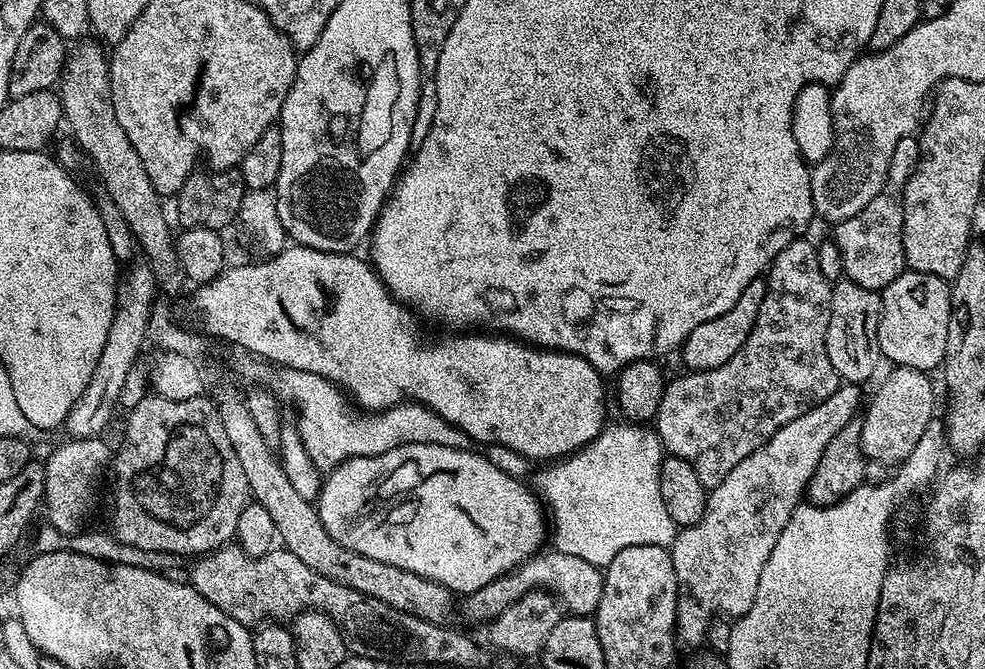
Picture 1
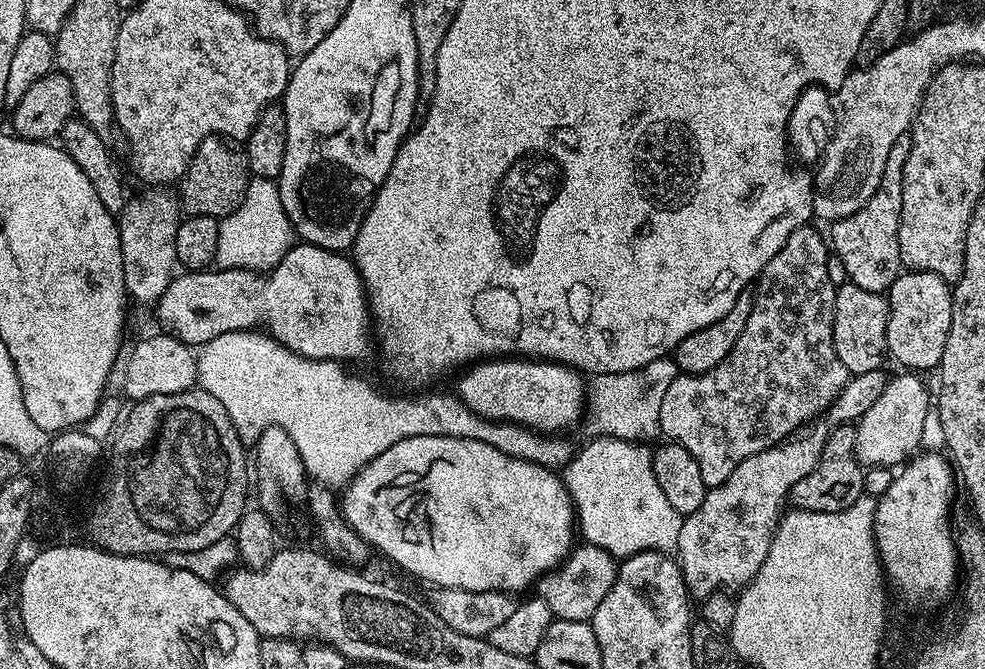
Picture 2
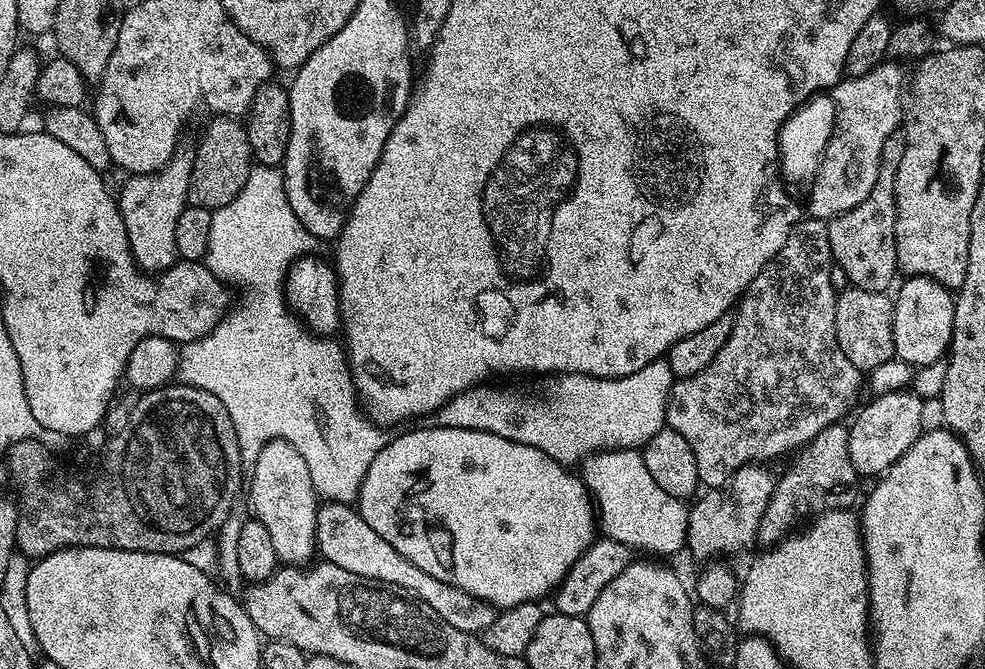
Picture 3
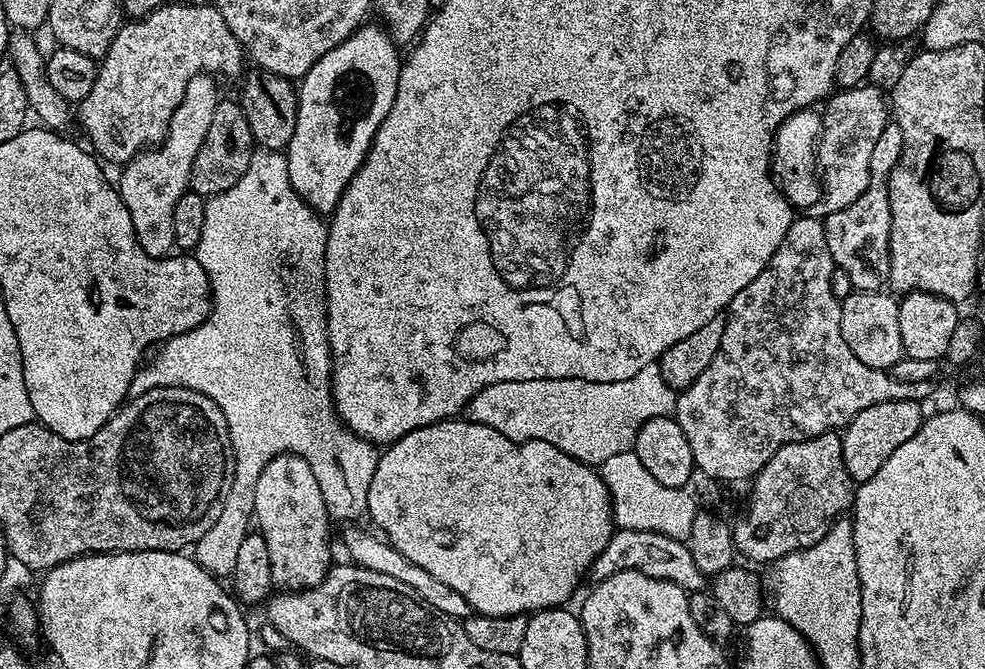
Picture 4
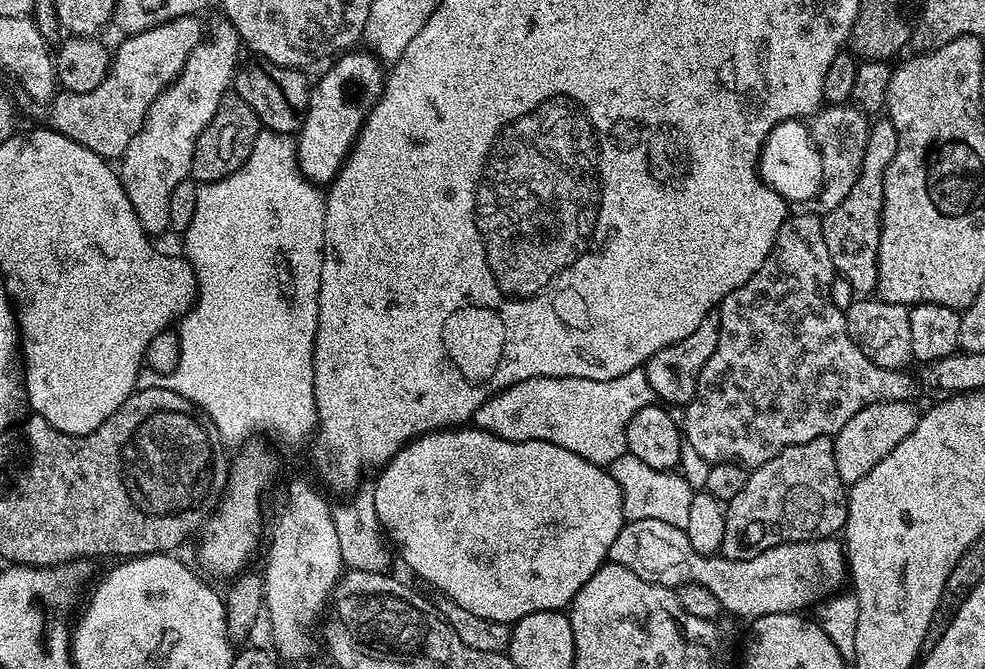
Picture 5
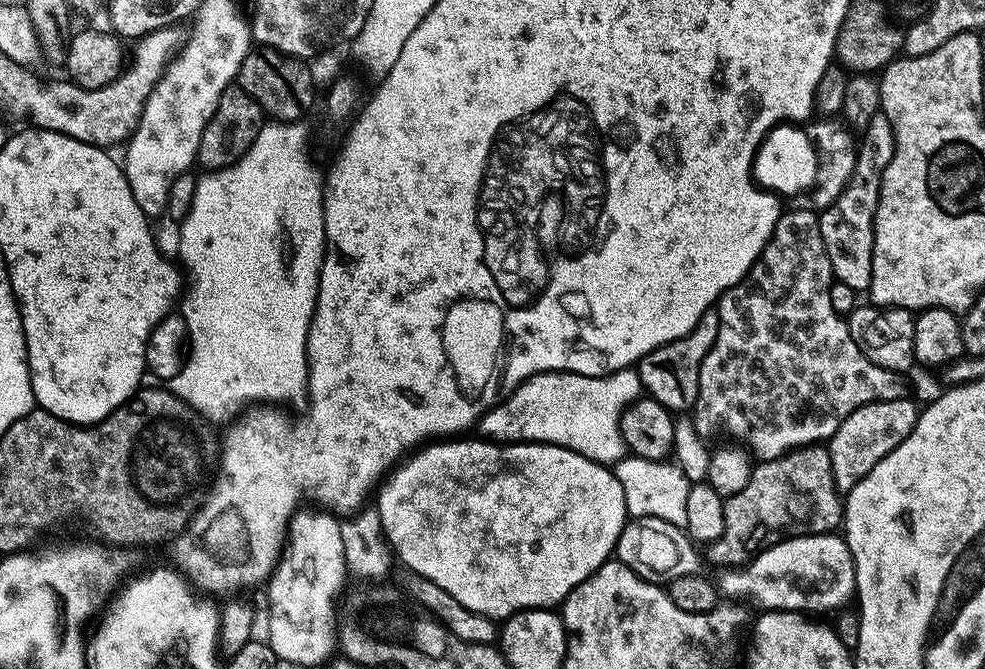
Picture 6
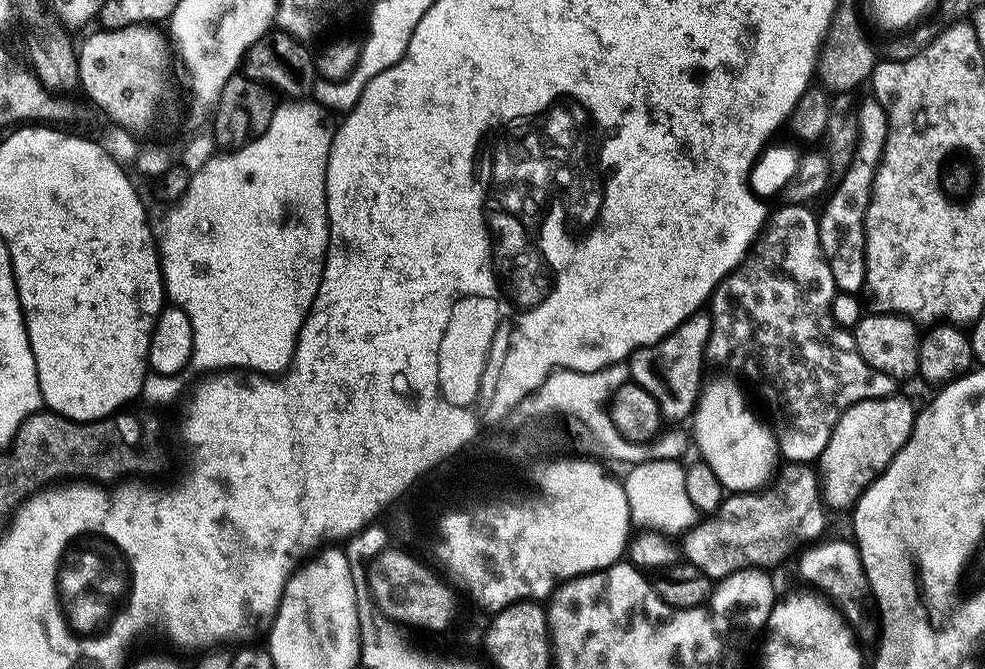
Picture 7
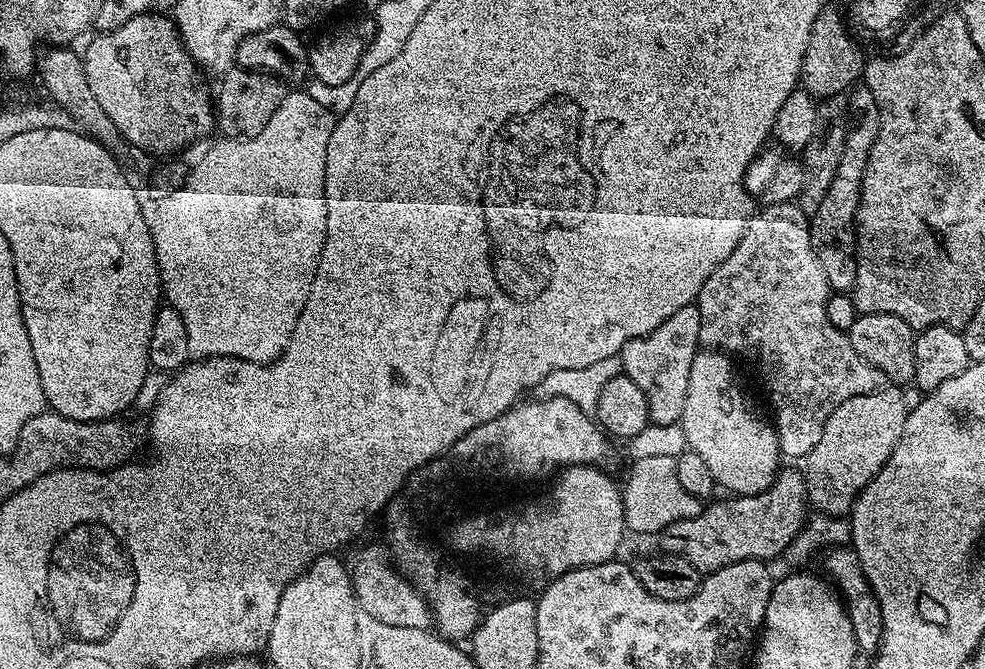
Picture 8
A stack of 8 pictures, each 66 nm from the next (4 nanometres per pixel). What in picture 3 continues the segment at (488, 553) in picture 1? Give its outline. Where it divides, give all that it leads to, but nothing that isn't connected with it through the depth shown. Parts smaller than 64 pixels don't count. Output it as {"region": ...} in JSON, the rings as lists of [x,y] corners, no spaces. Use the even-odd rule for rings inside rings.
{"region":[[[416,428],[413,432],[404,432],[401,436],[393,435],[388,445],[370,462],[370,470],[366,470],[366,478],[360,487],[358,511],[366,526],[374,530],[374,534],[382,534],[402,558],[410,558],[418,570],[426,570],[426,574],[434,574],[434,578],[442,578],[442,582],[450,582],[450,586],[458,586],[466,590],[466,594],[474,594],[497,608],[516,608],[519,604],[531,604],[543,601],[543,596],[555,593],[560,583],[578,558],[591,546],[598,536],[598,513],[594,507],[592,495],[583,479],[576,476],[571,467],[558,463],[550,454],[542,454],[534,446],[526,446],[518,442],[510,442],[510,438],[502,438],[498,434],[490,434],[486,430],[462,430],[461,428]]]}

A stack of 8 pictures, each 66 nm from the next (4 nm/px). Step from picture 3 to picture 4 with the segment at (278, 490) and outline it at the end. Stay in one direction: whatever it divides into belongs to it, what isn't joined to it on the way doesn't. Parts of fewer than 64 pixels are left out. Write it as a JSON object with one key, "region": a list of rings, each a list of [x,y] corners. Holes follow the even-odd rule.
{"region":[[[285,454],[276,456],[258,474],[254,486],[254,524],[261,536],[266,538],[266,550],[270,550],[272,582],[280,590],[303,590],[322,582],[328,575],[328,524],[330,517],[326,502],[322,502],[322,490],[310,470],[310,462],[301,456]]]}

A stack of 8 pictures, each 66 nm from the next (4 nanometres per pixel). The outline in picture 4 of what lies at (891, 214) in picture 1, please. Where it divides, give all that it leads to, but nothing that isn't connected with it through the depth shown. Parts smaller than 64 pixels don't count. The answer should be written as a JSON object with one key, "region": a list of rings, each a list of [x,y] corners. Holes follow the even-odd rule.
{"region":[[[890,122],[882,130],[878,143],[874,146],[870,158],[870,180],[866,188],[846,210],[834,210],[834,214],[823,217],[826,246],[830,246],[830,258],[838,270],[850,277],[853,289],[857,292],[878,292],[888,284],[890,272],[890,174],[894,166],[898,166],[898,158],[902,158],[902,126]]]}

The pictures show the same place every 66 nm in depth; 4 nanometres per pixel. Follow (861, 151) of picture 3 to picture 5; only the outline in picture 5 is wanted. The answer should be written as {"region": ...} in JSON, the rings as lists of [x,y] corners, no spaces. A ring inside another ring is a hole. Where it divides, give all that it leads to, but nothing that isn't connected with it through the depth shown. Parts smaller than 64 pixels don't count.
{"region":[[[851,103],[824,106],[811,117],[807,125],[809,134],[821,158],[820,192],[818,198],[811,201],[812,215],[823,218],[834,206],[850,194],[850,186],[858,182],[858,174],[862,170],[862,154],[866,154],[866,138],[870,120],[865,113]]]}

